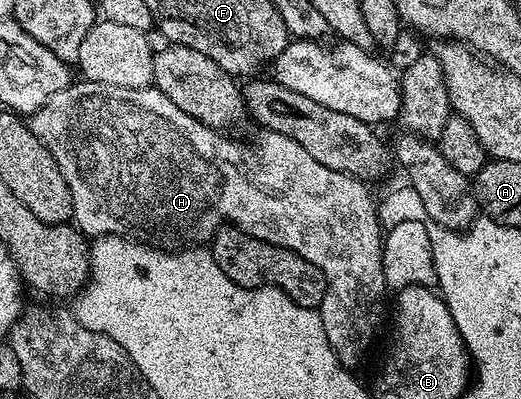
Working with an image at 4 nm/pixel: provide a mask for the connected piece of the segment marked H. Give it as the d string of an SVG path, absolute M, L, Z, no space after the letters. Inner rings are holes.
M79 79L61 91L57 91L57 95L53 95L38 111L30 114L29 124L33 135L37 135L37 139L41 139L41 143L45 143L45 147L53 155L65 183L69 183L69 191L73 195L73 207L75 208L74 224L79 232L88 238L134 235L139 239L149 239L152 246L171 251L177 246L193 247L206 244L210 242L216 230L225 224L233 224L235 228L245 231L251 237L275 246L279 244L279 229L287 229L288 249L291 246L291 229L299 229L299 249L296 249L294 253L308 259L309 263L318 267L328 281L326 295L323 296L322 306L318 310L322 326L325 327L325 339L329 340L329 347L333 347L337 359L341 359L344 367L356 367L355 365L362 363L363 356L366 355L367 348L370 347L371 340L374 339L375 332L378 331L379 324L383 321L383 300L386 299L388 293L383 261L383 227L379 225L377 211L366 182L359 180L358 177L349 176L348 173L333 171L332 168L325 167L323 163L318 163L305 147L294 142L287 135L281 135L280 132L264 130L260 132L261 135L256 143L240 144L227 137L228 134L209 128L200 120L193 119L181 107L177 107L173 99L169 99L160 89L154 87L130 89L120 85L106 85Z

